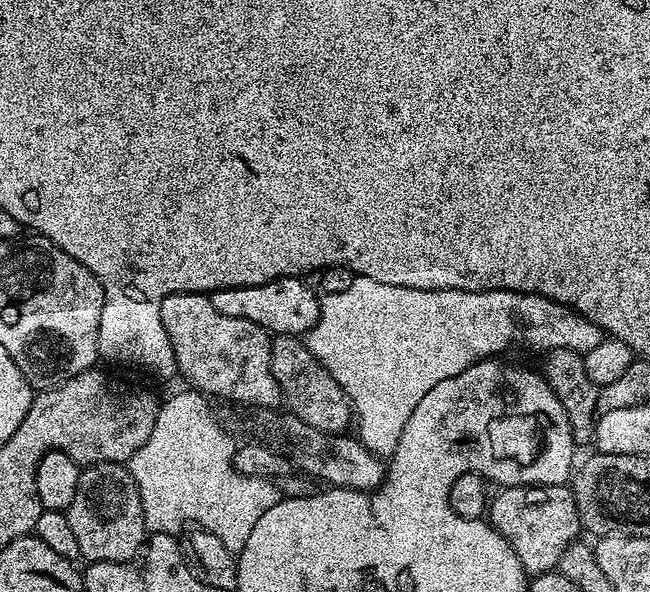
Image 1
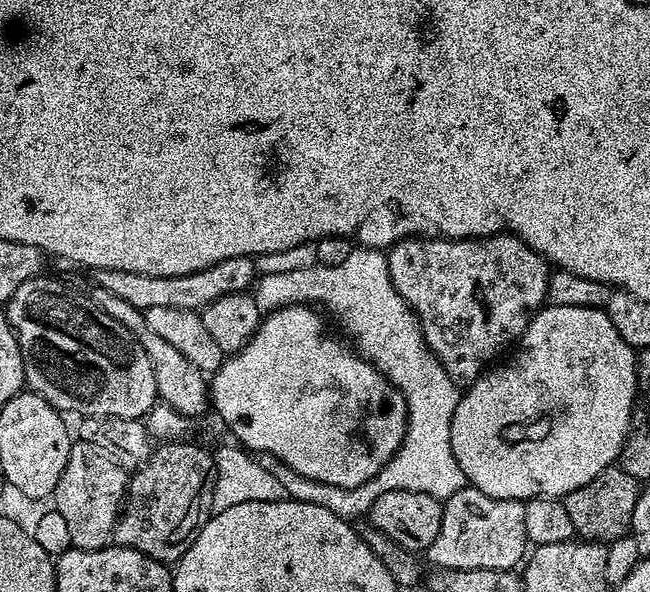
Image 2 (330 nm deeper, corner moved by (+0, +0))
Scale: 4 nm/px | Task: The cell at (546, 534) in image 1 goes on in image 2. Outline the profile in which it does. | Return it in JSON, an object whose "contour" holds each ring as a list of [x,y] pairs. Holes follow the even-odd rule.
{"contour":[[[466,486],[443,501],[444,513],[438,538],[434,538],[426,550],[426,557],[430,563],[436,564],[432,566],[437,569],[512,570],[517,567],[516,563],[519,565],[525,559],[530,548],[526,534],[525,501],[499,500],[496,496],[487,496],[480,488],[483,487]]]}

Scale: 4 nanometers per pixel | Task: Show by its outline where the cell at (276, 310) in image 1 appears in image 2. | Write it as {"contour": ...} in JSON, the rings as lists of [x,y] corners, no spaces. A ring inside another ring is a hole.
{"contour":[[[235,256],[226,258],[226,262],[218,262],[206,270],[198,270],[194,274],[181,276],[151,276],[150,274],[130,274],[126,270],[99,269],[95,273],[95,283],[99,287],[110,290],[110,294],[118,294],[130,306],[141,310],[150,306],[174,306],[178,310],[200,312],[210,302],[222,298],[226,294],[248,292],[258,279],[255,259],[251,256]]]}

